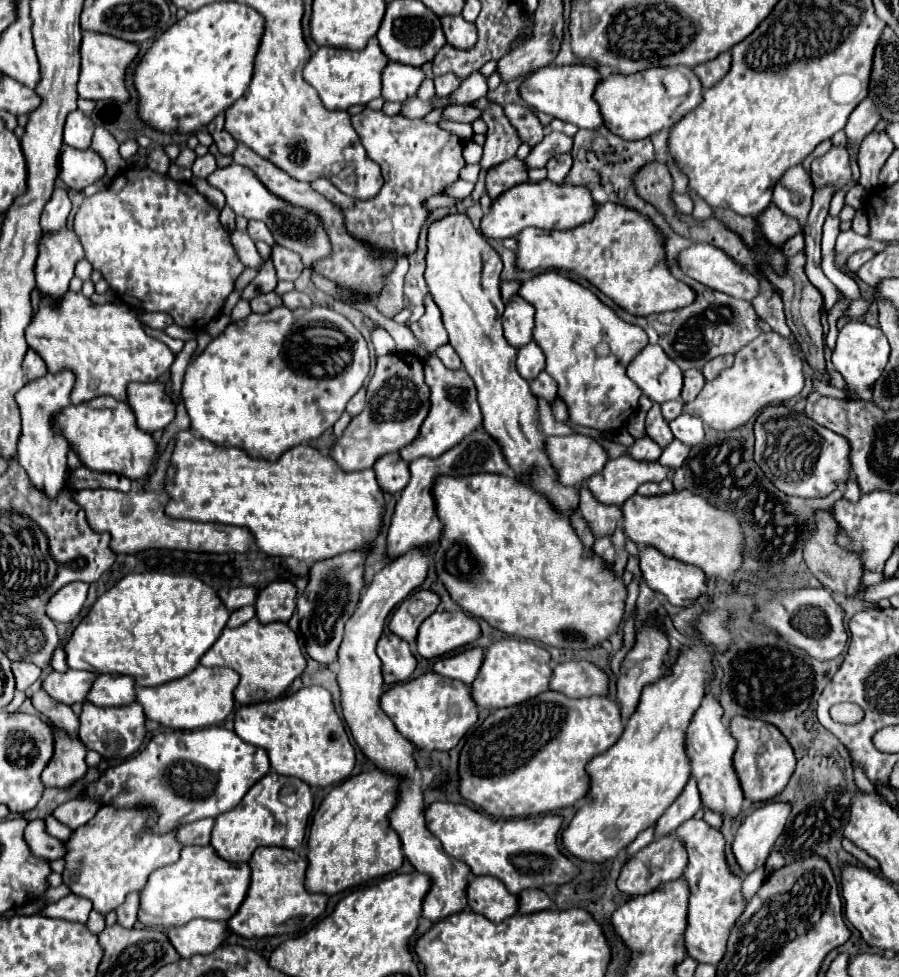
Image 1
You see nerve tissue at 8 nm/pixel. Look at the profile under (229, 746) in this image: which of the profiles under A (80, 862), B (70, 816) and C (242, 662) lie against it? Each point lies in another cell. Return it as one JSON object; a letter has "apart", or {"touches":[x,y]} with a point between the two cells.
{"A":{"touches":[126,808]},"B":{"touches":[92,800]},"C":"apart"}

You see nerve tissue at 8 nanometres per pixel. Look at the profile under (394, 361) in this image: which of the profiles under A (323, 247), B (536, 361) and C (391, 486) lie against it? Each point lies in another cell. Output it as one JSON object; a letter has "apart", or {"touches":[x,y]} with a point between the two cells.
{"A":"apart","B":"apart","C":{"touches":[383,455]}}

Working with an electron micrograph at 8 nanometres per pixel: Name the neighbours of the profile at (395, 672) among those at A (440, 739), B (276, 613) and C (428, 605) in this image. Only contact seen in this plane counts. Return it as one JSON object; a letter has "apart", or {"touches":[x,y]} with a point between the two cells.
{"A":{"touches":[397,683]},"B":"apart","C":{"touches":[400,637]}}

